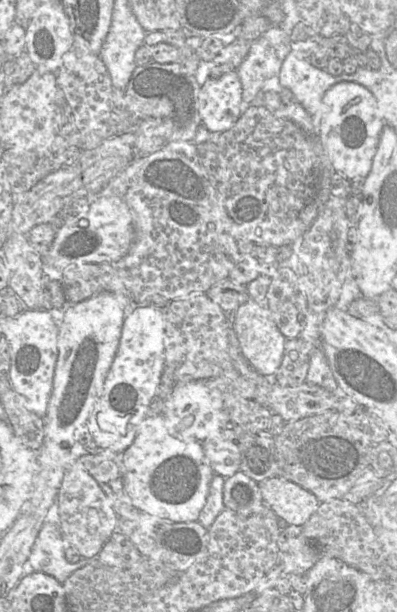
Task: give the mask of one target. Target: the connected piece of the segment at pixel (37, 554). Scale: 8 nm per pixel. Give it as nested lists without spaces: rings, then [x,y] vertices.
[[[45,521],[27,560],[27,570],[43,572],[63,584],[76,570],[96,559],[81,558],[76,564],[69,563],[64,554],[66,542],[56,522]]]

